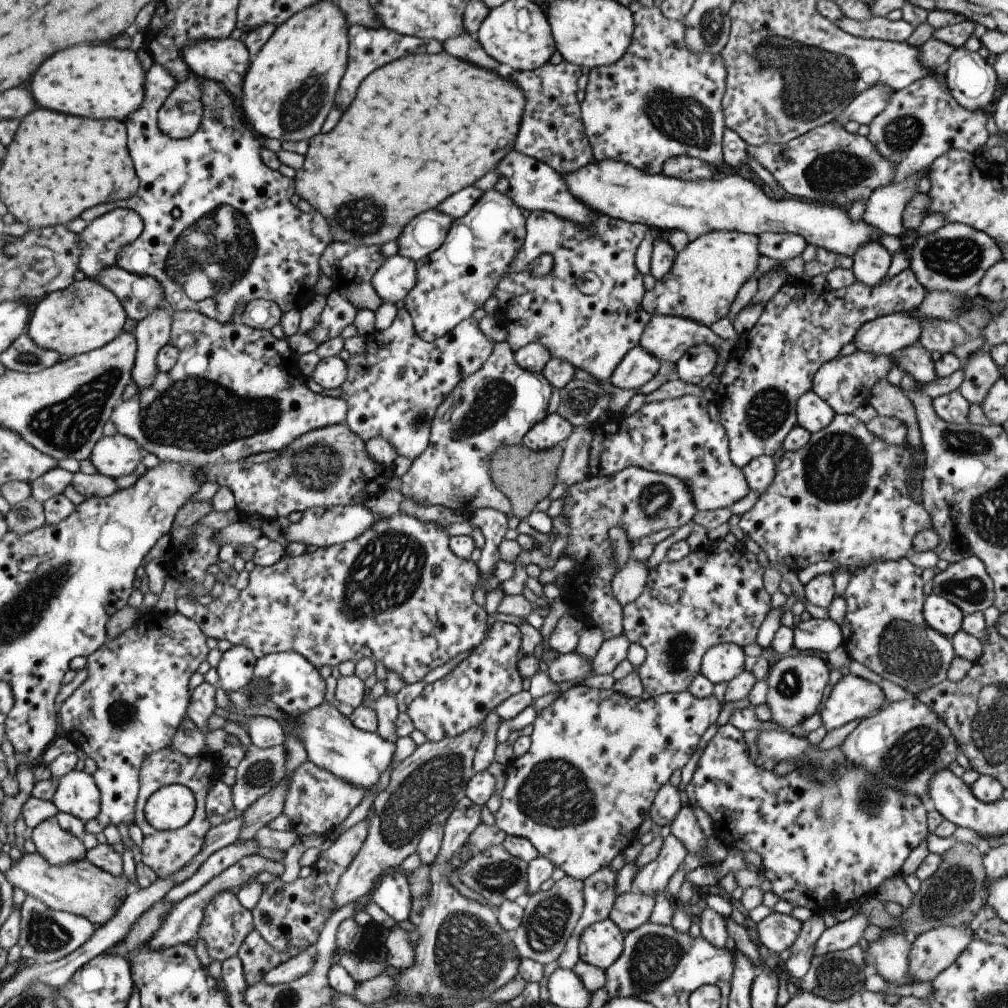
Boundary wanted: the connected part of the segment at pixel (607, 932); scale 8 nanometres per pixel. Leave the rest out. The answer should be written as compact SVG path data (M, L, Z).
M608 918L595 921L580 932L578 960L605 970L619 956L623 936Z

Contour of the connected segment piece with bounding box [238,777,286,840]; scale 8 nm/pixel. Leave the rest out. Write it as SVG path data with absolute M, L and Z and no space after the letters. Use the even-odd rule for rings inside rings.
M286 777L277 783L266 795L253 801L242 814L238 839L247 840L282 813L283 796L286 795Z

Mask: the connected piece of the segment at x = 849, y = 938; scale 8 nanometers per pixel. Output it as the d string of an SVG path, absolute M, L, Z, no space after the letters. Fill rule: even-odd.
M858 909L851 918L836 923L819 935L819 938L813 943L811 958L833 951L842 951L857 944L867 925L869 923L866 910Z

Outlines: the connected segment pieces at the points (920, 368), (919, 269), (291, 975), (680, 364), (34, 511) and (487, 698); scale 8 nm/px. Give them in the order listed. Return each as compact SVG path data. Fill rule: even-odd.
M918 343L905 345L893 356L896 357L896 366L915 381L926 383L933 377L937 377L934 373L934 362L930 358L930 352Z
M949 221L923 236L916 235L913 229L905 232L902 228L897 238L900 242L899 253L906 250L908 267L927 292L969 294L983 278L985 271L1002 259L998 244L988 234L971 228L968 224Z
M307 945L297 954L289 957L285 962L269 970L262 980L267 984L276 985L298 979L312 969L316 955L315 951L314 945Z
M701 343L688 348L674 364L675 377L698 385L701 378L707 377L715 366L717 354L711 345Z
M29 495L24 500L9 507L4 521L7 530L18 535L35 530L44 523L42 502Z
M495 621L486 637L453 670L432 683L426 683L417 698L413 699L404 711L411 719L413 728L419 730L427 741L440 741L454 737L470 728L479 727L484 718L508 696L521 691L521 680L516 664L521 657L520 632L512 623Z

